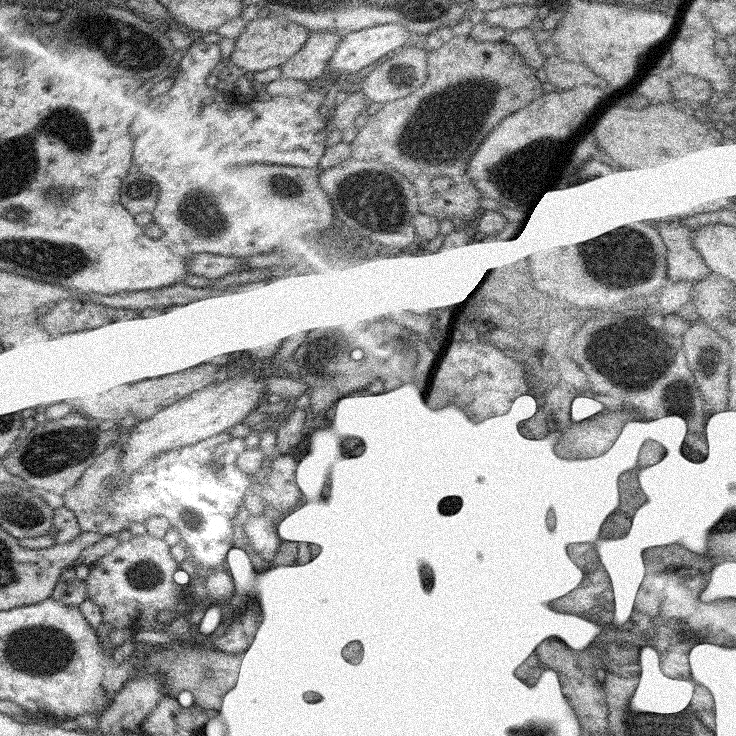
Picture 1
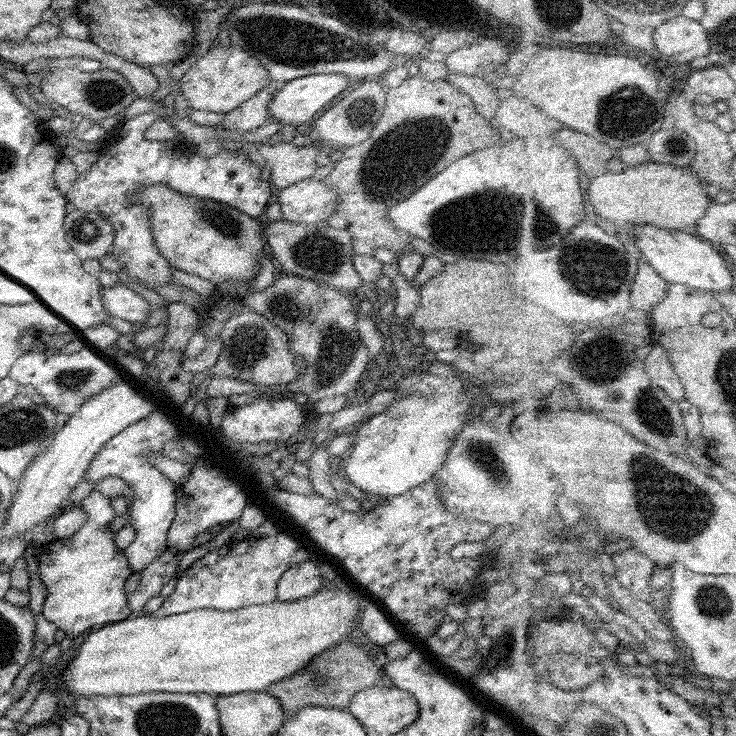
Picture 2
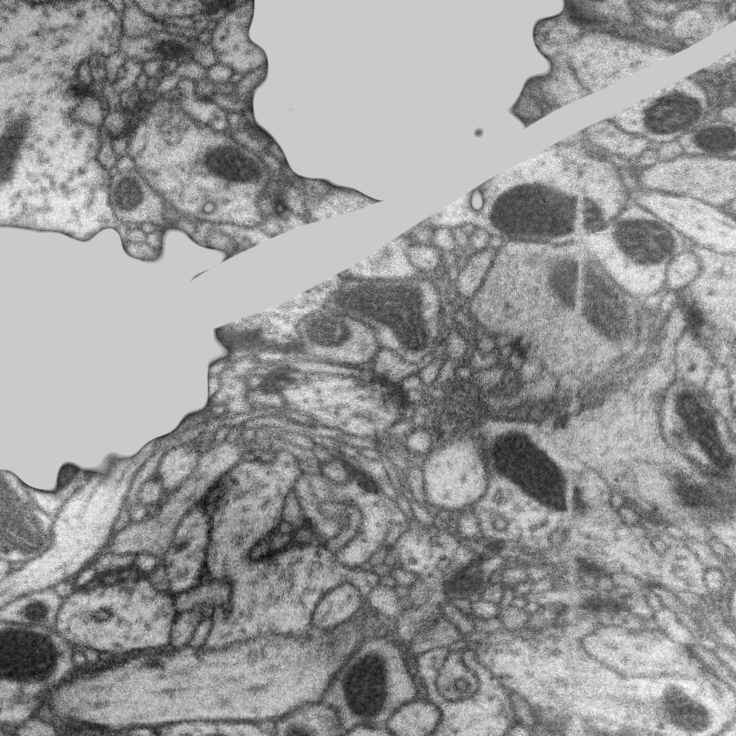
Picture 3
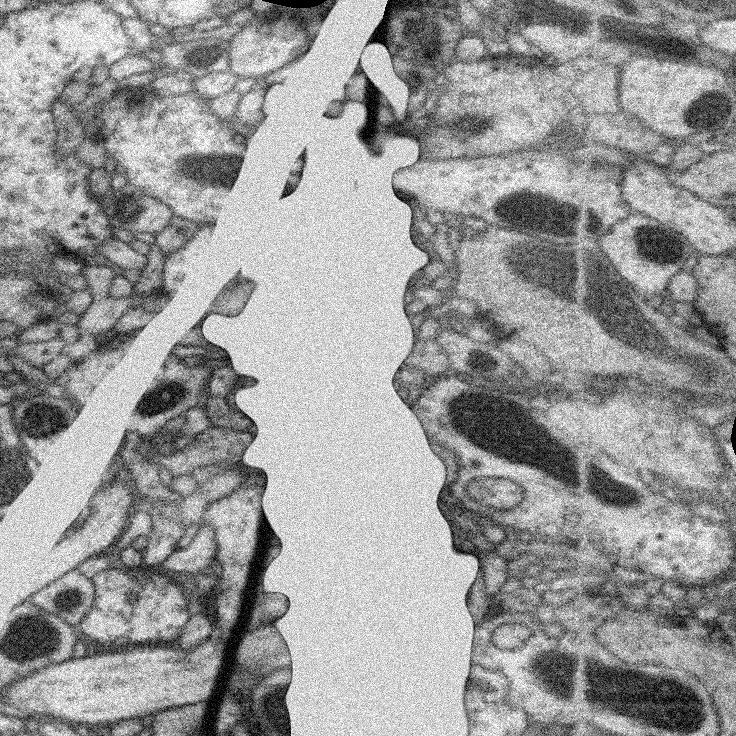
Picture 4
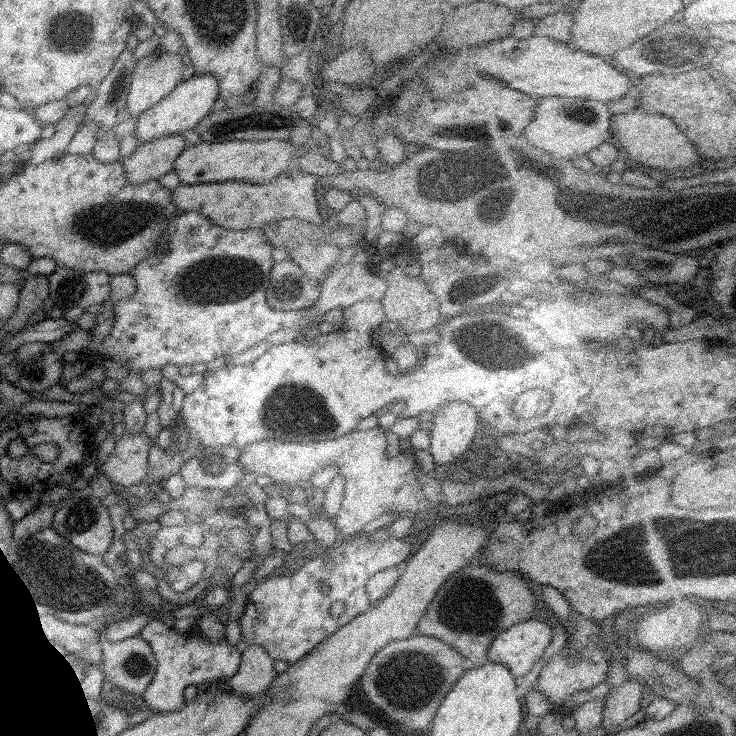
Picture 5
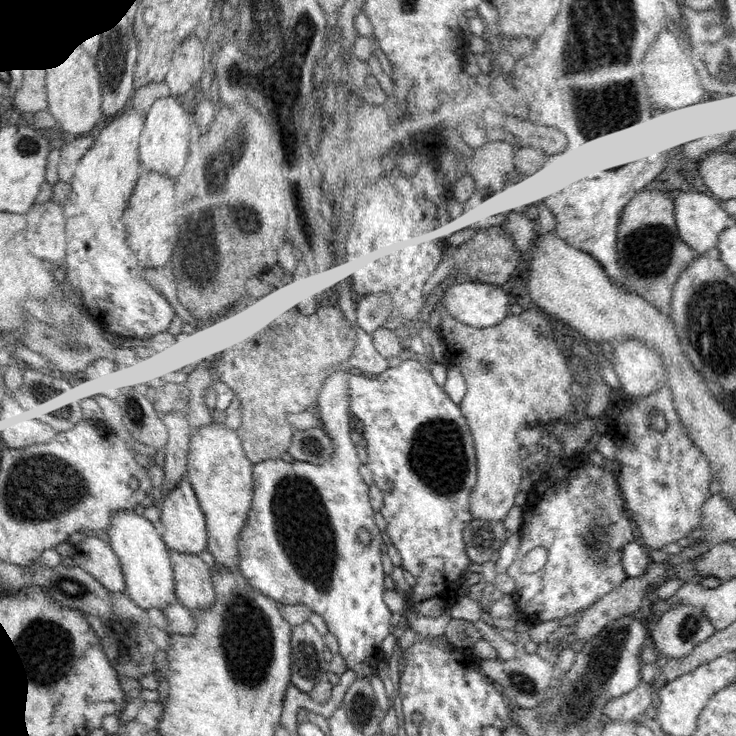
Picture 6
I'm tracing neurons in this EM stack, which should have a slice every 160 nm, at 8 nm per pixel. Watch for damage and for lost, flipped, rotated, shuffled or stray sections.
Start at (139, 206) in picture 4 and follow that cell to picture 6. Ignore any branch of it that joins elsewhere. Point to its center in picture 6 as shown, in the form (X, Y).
(308, 663)

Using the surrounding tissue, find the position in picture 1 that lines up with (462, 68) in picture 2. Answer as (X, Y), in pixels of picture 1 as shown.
(508, 21)

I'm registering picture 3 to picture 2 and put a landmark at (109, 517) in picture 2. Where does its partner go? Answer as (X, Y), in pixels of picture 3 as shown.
(149, 542)

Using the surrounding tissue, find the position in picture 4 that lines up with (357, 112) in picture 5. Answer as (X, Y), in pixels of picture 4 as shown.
(457, 162)

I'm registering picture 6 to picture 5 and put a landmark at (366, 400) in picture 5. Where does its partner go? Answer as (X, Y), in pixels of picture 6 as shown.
(426, 387)

